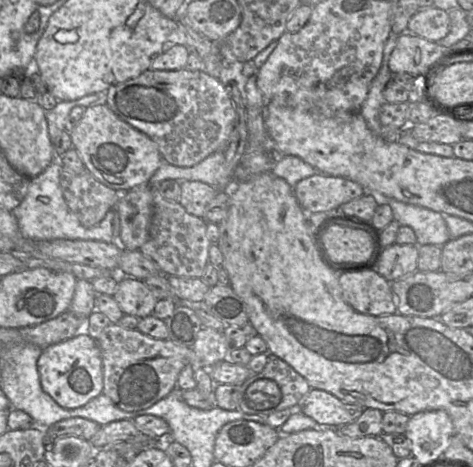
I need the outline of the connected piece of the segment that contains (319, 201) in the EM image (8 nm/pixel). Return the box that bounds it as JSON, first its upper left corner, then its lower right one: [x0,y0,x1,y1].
[293,174,365,213]

